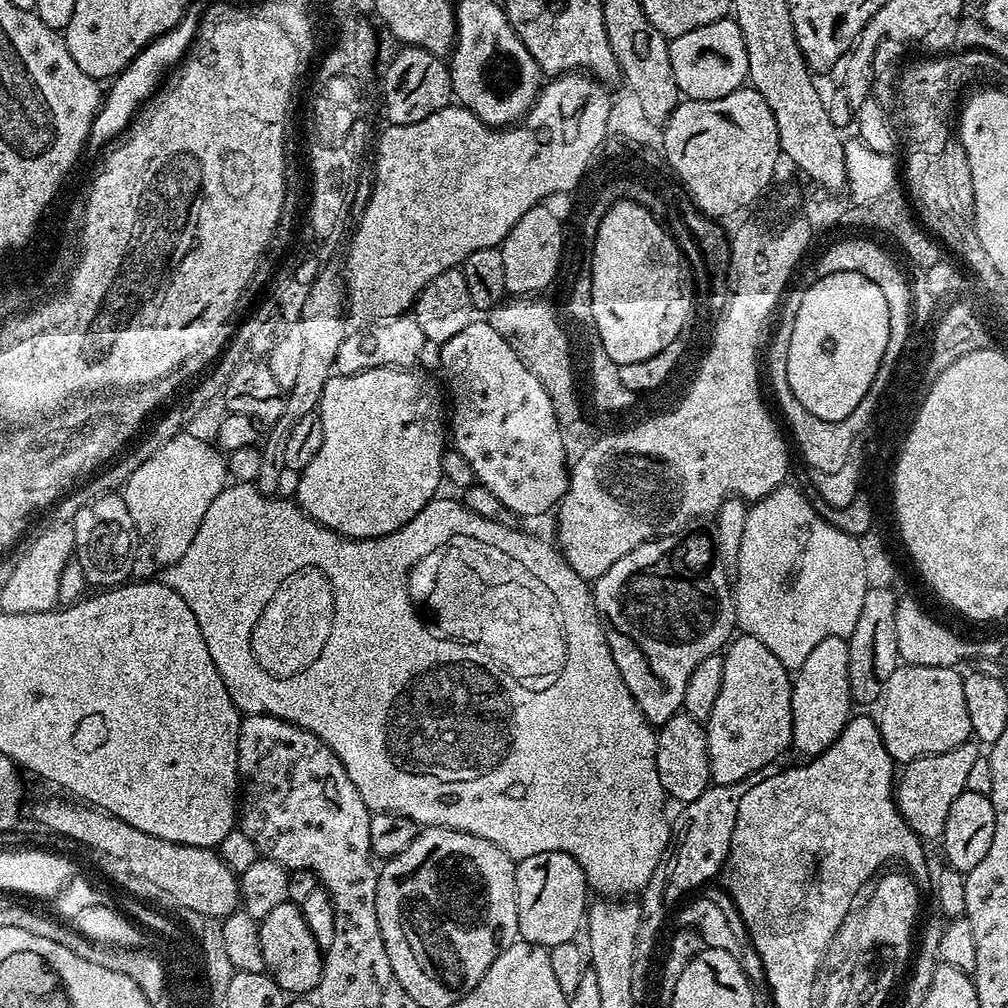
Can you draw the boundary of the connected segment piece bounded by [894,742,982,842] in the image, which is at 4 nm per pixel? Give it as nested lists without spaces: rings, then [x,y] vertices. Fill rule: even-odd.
[[[969,742],[938,754],[919,756],[917,760],[903,765],[901,772],[904,773],[901,776],[899,773],[898,783],[894,788],[896,809],[902,814],[910,830],[914,830],[914,834],[921,840],[939,841],[943,837],[950,806],[954,806],[954,798],[958,798],[958,794],[966,791],[966,778],[981,754],[981,749]]]

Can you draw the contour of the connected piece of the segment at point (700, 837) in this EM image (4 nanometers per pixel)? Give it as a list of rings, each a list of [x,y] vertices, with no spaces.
[[[739,780],[733,784],[712,784],[701,796],[694,798],[694,802],[683,805],[679,809],[681,812],[674,816],[670,851],[661,859],[656,873],[642,889],[644,900],[640,904],[640,929],[636,935],[634,962],[636,1001],[644,1000],[644,991],[648,988],[648,967],[652,964],[652,951],[656,948],[656,935],[659,934],[672,903],[680,899],[683,901],[689,894],[703,889],[707,885],[704,883],[714,879],[719,872],[721,875],[722,869],[727,865],[730,838],[734,838],[734,822],[738,818],[738,802],[742,802],[742,794],[746,794],[748,785],[748,780]]]

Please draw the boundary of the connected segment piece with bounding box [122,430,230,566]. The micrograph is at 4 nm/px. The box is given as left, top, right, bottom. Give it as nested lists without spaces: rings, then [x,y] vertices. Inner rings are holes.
[[[188,430],[180,431],[177,436],[170,438],[152,458],[147,458],[146,462],[135,470],[122,487],[126,510],[130,510],[130,518],[134,518],[137,533],[143,539],[144,536],[148,539],[153,558],[165,566],[177,564],[182,554],[186,554],[190,542],[194,542],[194,534],[198,534],[202,517],[206,510],[210,510],[210,502],[218,498],[218,494],[230,480],[227,459],[218,451],[217,445],[212,442],[207,444],[190,433]]]

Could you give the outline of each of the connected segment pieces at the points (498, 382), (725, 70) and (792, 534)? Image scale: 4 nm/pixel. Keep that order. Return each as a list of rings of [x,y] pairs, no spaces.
[[[484,318],[473,319],[472,323],[466,326],[466,330],[461,330],[459,334],[454,334],[454,338],[450,338],[444,344],[439,345],[438,352],[440,352],[440,372],[444,375],[445,385],[443,384],[443,387],[446,389],[447,399],[450,401],[451,447],[456,448],[458,454],[462,454],[462,458],[466,458],[466,462],[470,462],[470,470],[474,470],[478,484],[485,487],[486,490],[490,490],[499,502],[502,502],[519,518],[540,516],[543,512],[550,511],[551,508],[553,511],[568,493],[570,456],[568,460],[568,452],[564,449],[566,436],[558,422],[554,406],[550,402],[550,394],[546,394],[546,386],[542,386],[542,382],[538,382],[538,378],[534,378],[534,374],[528,369],[526,362],[522,362],[522,358],[518,358],[514,346],[510,346],[510,342],[506,342],[506,338],[502,338],[502,334],[498,334],[498,330],[494,330],[494,326],[490,326],[487,319]]]
[[[723,18],[690,30],[670,40],[670,66],[674,66],[674,82],[690,100],[722,98],[734,90],[745,87],[748,79],[746,42],[735,18]]]
[[[788,482],[781,484],[749,507],[738,551],[734,595],[739,631],[758,638],[784,668],[795,670],[806,662],[810,650],[814,650],[822,638],[852,635],[862,610],[862,598],[866,598],[870,585],[860,540],[830,526],[830,522],[816,512],[815,503],[790,485]]]

